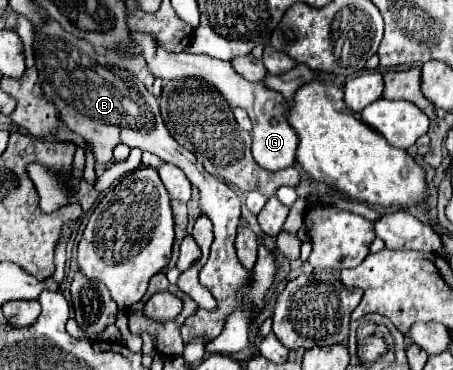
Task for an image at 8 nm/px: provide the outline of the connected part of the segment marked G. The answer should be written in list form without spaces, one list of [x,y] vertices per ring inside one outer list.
[[[132,32],[132,42],[134,42],[132,52],[144,54],[144,58],[148,62],[148,70],[154,76],[164,78],[164,80],[186,80],[186,78],[204,80],[204,82],[212,84],[228,102],[234,102],[234,106],[244,108],[252,120],[252,126],[254,126],[252,128],[252,156],[264,170],[284,170],[284,168],[296,164],[298,134],[296,134],[296,130],[292,130],[292,126],[288,122],[290,104],[284,100],[284,96],[280,96],[280,92],[272,92],[264,84],[254,84],[254,82],[244,80],[232,68],[230,62],[216,60],[206,54],[190,54],[190,52],[172,54],[160,46],[156,46],[152,36],[146,36],[140,32]]]

